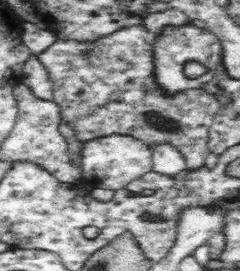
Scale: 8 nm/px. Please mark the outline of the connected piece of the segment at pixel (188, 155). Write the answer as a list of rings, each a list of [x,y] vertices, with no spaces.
[[[140,21],[139,24],[123,26],[107,38],[94,43],[76,43],[57,37],[52,46],[36,58],[49,73],[54,88],[54,102],[60,106],[62,116],[75,127],[81,141],[121,135],[140,140],[146,145],[168,142],[178,146],[179,152],[185,155],[187,169],[199,168],[204,166],[205,158],[210,152],[210,128],[222,110],[222,101],[204,89],[187,91],[171,101],[163,98],[152,82],[152,44],[155,36],[156,33]]]

